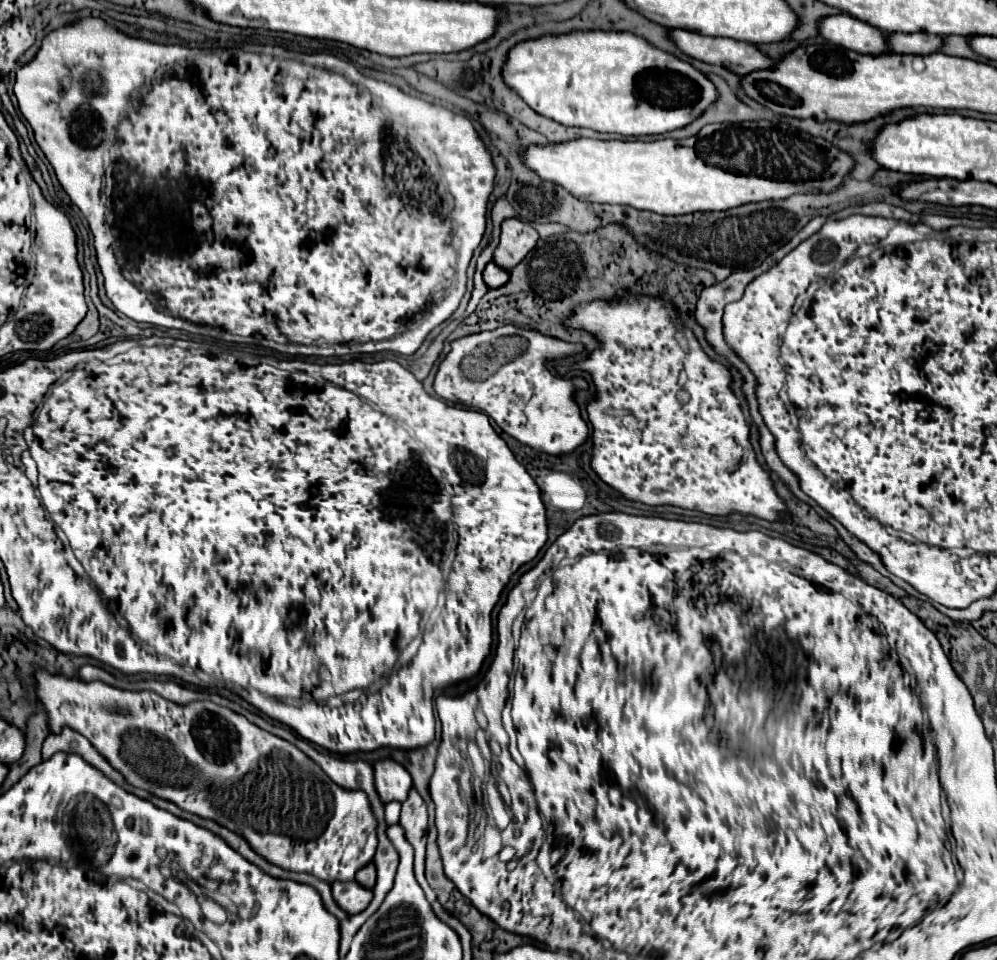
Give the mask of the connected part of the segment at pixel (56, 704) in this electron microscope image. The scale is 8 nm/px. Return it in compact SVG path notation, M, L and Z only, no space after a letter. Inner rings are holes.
M36 670L38 698L48 712L52 732L70 726L86 736L106 760L138 788L144 788L158 798L176 802L182 810L214 820L228 830L244 836L248 844L268 862L292 872L308 872L326 882L352 880L376 852L376 816L366 800L366 792L346 790L334 784L314 760L298 746L258 728L246 716L218 706L210 700L176 704L156 692L128 692L104 682L82 682Z

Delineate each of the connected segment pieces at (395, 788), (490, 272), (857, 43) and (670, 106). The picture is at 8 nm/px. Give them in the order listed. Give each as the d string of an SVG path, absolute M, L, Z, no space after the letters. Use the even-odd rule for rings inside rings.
M392 758L380 760L374 764L374 776L376 776L376 790L382 798L382 802L404 802L410 788L412 788L412 780L410 780L410 772L406 772L406 768L402 768L402 764L398 764Z
M488 262L488 266L484 268L484 274L482 274L482 278L484 278L484 284L486 284L488 288L500 288L502 284L506 284L506 282L508 282L510 274L508 274L506 270L498 268L496 264Z
M848 14L826 16L826 20L822 20L822 38L862 54L880 54L888 50L882 30Z
M568 32L546 34L540 38L518 42L510 48L502 66L502 80L512 88L534 112L556 120L564 126L582 126L596 132L610 132L622 136L648 136L664 134L684 128L698 118L716 98L714 84L688 62L650 46L632 32Z

